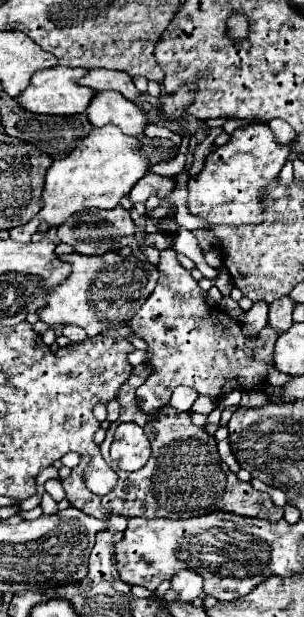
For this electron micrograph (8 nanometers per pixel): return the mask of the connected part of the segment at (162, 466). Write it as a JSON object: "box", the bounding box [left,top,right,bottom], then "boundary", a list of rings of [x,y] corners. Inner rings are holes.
{"box":[62,364,284,521],"boundary":[[[141,364],[133,368],[128,379],[129,383],[124,383],[124,389],[120,391],[120,397],[118,397],[118,403],[122,407],[120,417],[116,423],[110,425],[110,429],[106,431],[104,443],[100,445],[104,460],[118,473],[116,489],[104,497],[90,493],[86,489],[83,475],[77,466],[76,469],[72,469],[70,477],[62,481],[66,489],[66,499],[70,501],[70,505],[96,519],[108,519],[108,515],[112,513],[122,515],[122,517],[176,519],[176,517],[200,517],[200,515],[208,515],[214,511],[226,511],[226,513],[244,515],[244,517],[280,521],[284,517],[284,509],[276,507],[268,493],[256,491],[250,483],[238,481],[238,477],[232,471],[228,471],[228,465],[224,465],[224,461],[218,455],[216,439],[208,435],[204,427],[194,427],[190,421],[190,413],[182,413],[174,407],[160,411],[158,419],[144,417],[138,413],[140,409],[136,409],[134,389],[137,389],[144,383],[144,380],[152,375],[152,367],[149,367],[150,365]],[[124,421],[132,421],[140,425],[152,443],[152,455],[148,463],[142,469],[134,472],[118,469],[109,453],[114,431]],[[152,487],[154,487],[154,493],[152,493]]]}

